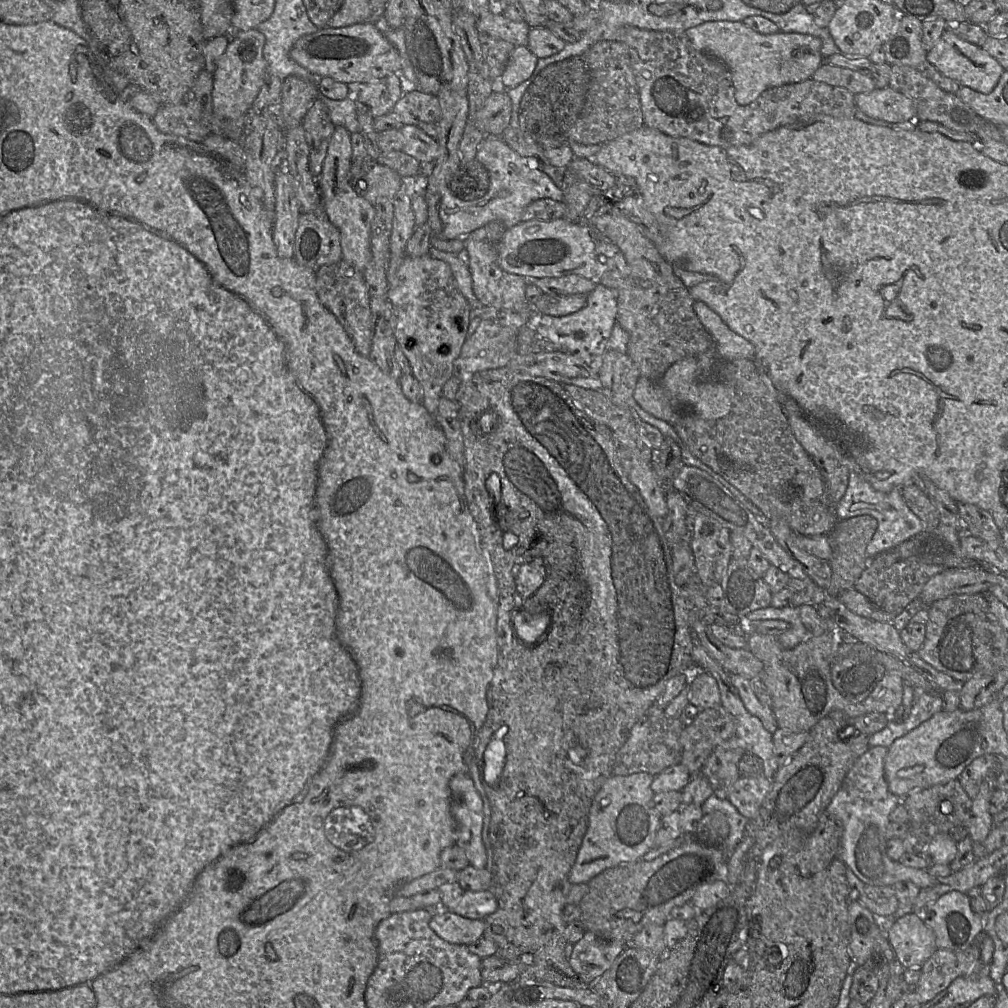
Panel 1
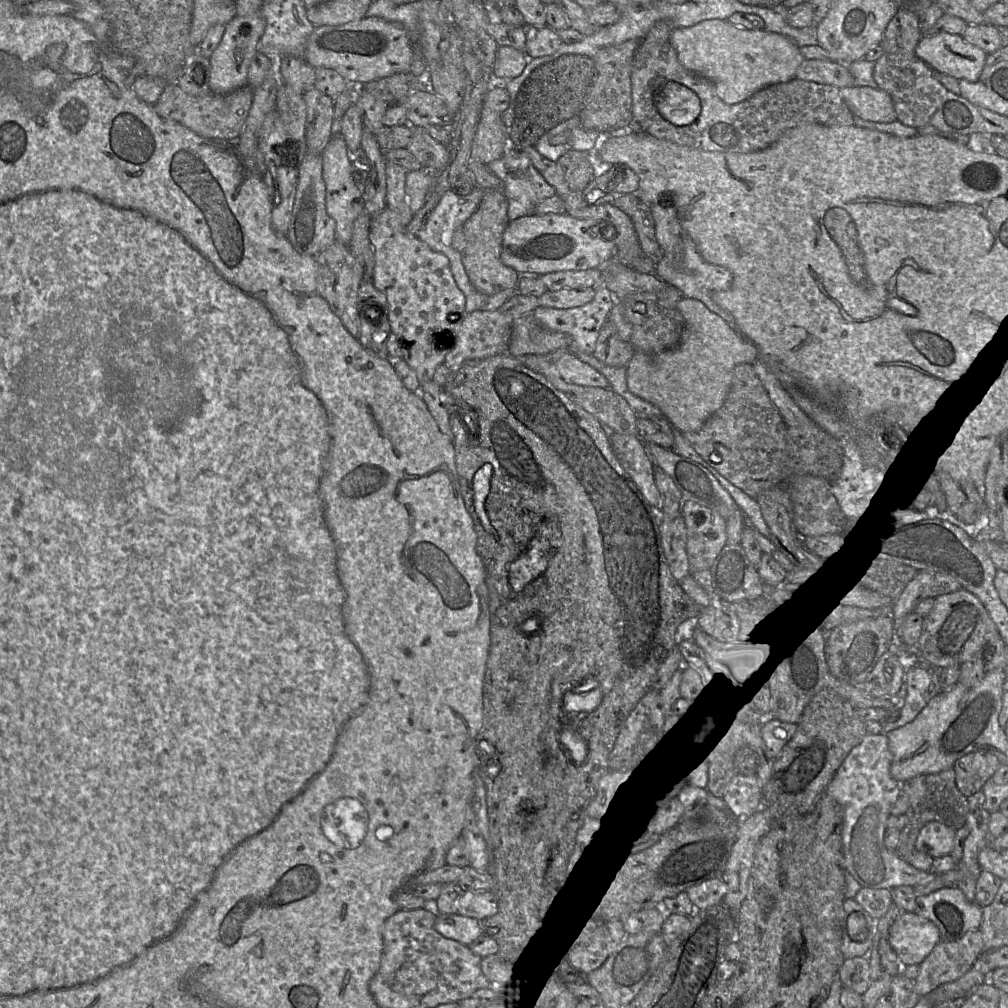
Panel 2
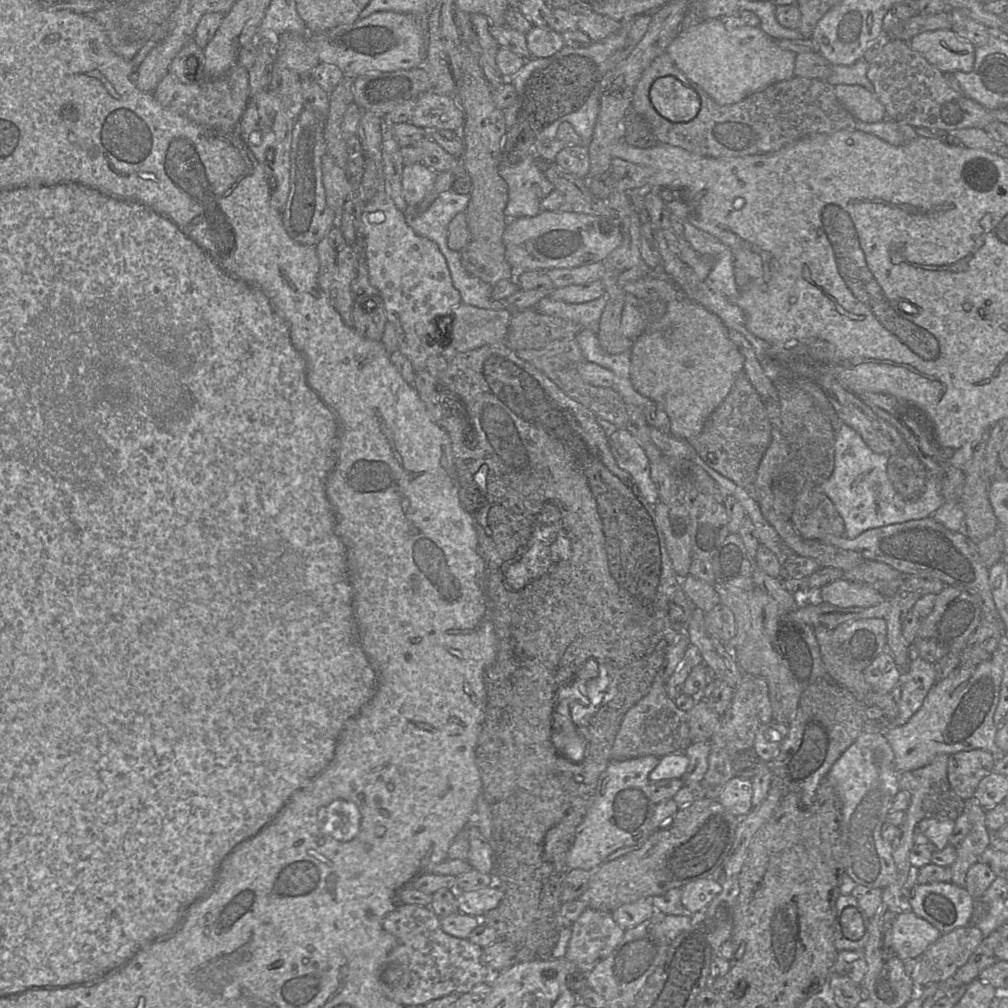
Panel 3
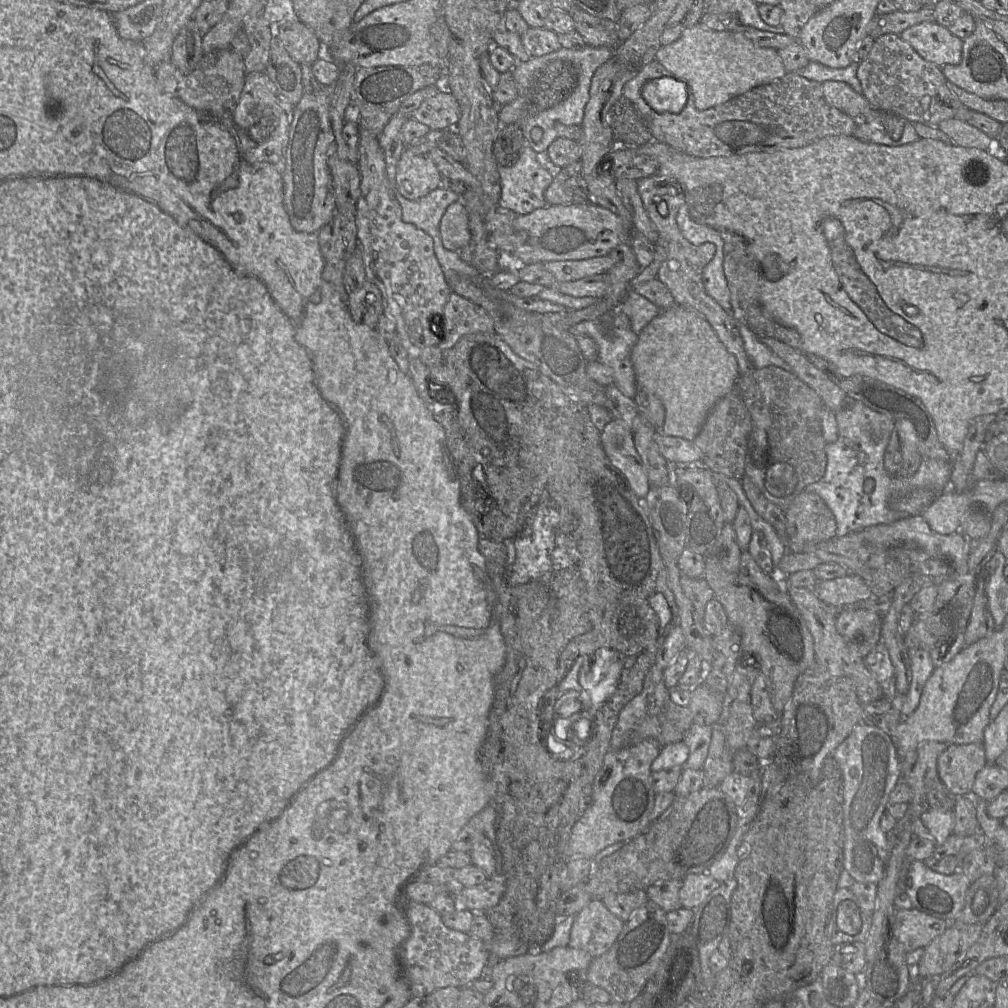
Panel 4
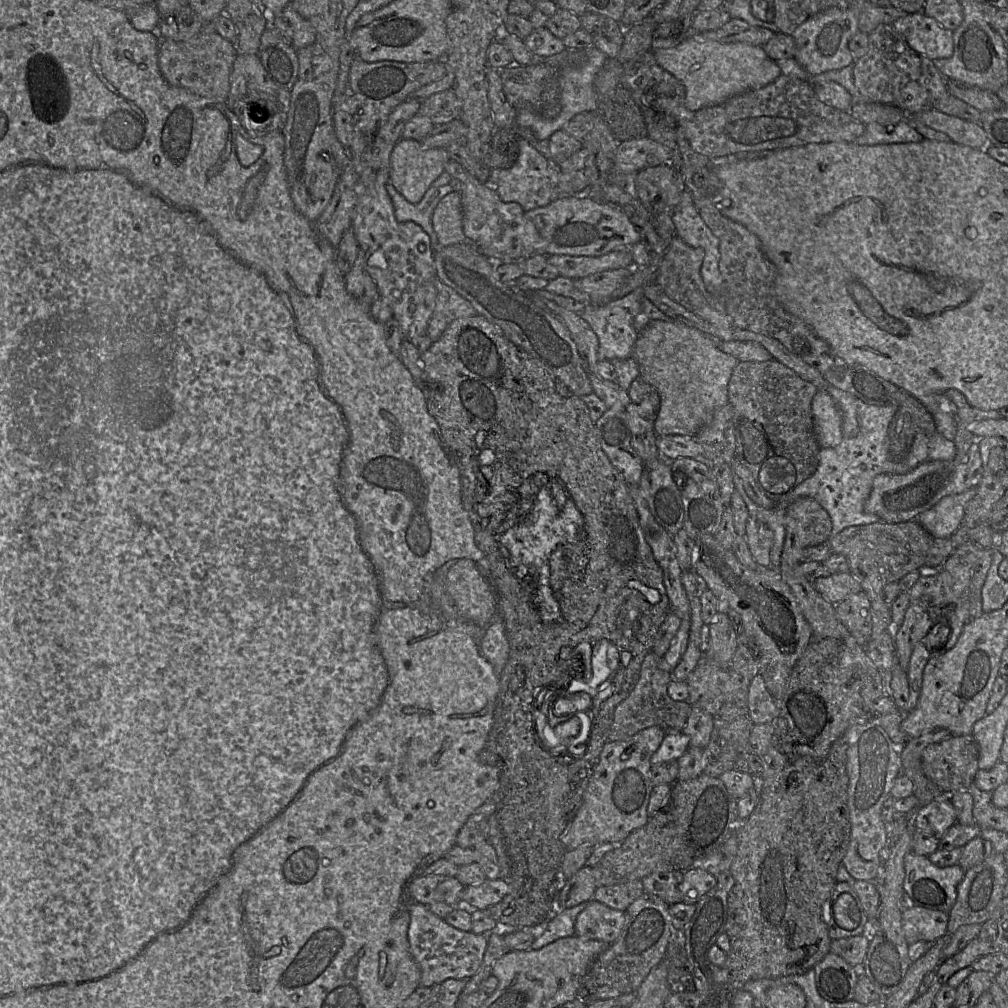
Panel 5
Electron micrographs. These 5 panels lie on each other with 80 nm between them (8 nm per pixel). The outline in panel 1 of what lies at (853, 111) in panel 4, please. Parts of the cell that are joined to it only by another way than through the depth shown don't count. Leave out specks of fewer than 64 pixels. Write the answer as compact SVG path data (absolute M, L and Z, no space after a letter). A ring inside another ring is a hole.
M876 88L854 95L856 107L871 118L891 123L915 121L913 100L891 88Z

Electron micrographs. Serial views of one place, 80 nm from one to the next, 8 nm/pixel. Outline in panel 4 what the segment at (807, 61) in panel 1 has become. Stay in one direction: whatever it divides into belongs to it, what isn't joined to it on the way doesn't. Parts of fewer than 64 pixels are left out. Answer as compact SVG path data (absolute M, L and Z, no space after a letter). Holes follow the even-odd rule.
M700 23L685 30L675 42L661 46L655 60L686 82L698 110L724 104L787 74L777 50L757 46L742 33L715 31Z

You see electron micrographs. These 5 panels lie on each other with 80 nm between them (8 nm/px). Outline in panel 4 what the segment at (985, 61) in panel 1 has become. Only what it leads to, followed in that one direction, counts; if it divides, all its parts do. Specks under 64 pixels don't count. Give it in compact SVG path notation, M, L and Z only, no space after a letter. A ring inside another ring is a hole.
M923 22L905 29L900 38L924 60L938 67L957 65L962 58L963 39L934 22Z

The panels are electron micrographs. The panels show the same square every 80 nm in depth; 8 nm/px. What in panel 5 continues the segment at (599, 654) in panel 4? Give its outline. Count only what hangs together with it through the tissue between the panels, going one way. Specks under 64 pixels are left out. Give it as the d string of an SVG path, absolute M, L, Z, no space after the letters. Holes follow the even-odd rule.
M600 640L601 643L599 643L595 650L593 651L593 654L591 654L591 672L590 675L583 675L583 669L582 669L582 675L571 677L569 676L568 679L568 685L566 687L565 693L574 693L574 692L585 692L590 695L592 698L592 708L598 708L598 706L601 705L603 701L605 701L612 693L614 692L614 686L613 686L613 679L620 667L620 654L618 650L607 640Z

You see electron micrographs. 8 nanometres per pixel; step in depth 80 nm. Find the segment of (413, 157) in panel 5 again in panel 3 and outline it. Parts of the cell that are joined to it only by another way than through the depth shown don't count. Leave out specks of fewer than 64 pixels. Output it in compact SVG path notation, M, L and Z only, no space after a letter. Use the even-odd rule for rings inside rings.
M422 162L404 166L402 172L402 192L409 207L417 205L430 193L437 173Z

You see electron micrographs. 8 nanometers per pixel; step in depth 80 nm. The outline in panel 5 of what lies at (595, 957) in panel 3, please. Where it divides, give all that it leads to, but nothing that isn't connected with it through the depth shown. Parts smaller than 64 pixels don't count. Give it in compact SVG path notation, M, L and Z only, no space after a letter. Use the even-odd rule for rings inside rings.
M591 899L576 917L574 935L583 940L598 940L610 945L619 937L624 925L625 912Z

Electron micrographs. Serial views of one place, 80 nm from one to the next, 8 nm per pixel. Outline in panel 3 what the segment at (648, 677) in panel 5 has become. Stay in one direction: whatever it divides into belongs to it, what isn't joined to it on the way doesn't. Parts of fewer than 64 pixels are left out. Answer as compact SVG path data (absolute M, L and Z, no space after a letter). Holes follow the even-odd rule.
M654 680L648 693L631 707L621 722L611 750L610 761L622 761L641 756L684 753L691 744L687 712L676 707L667 695L665 683Z

